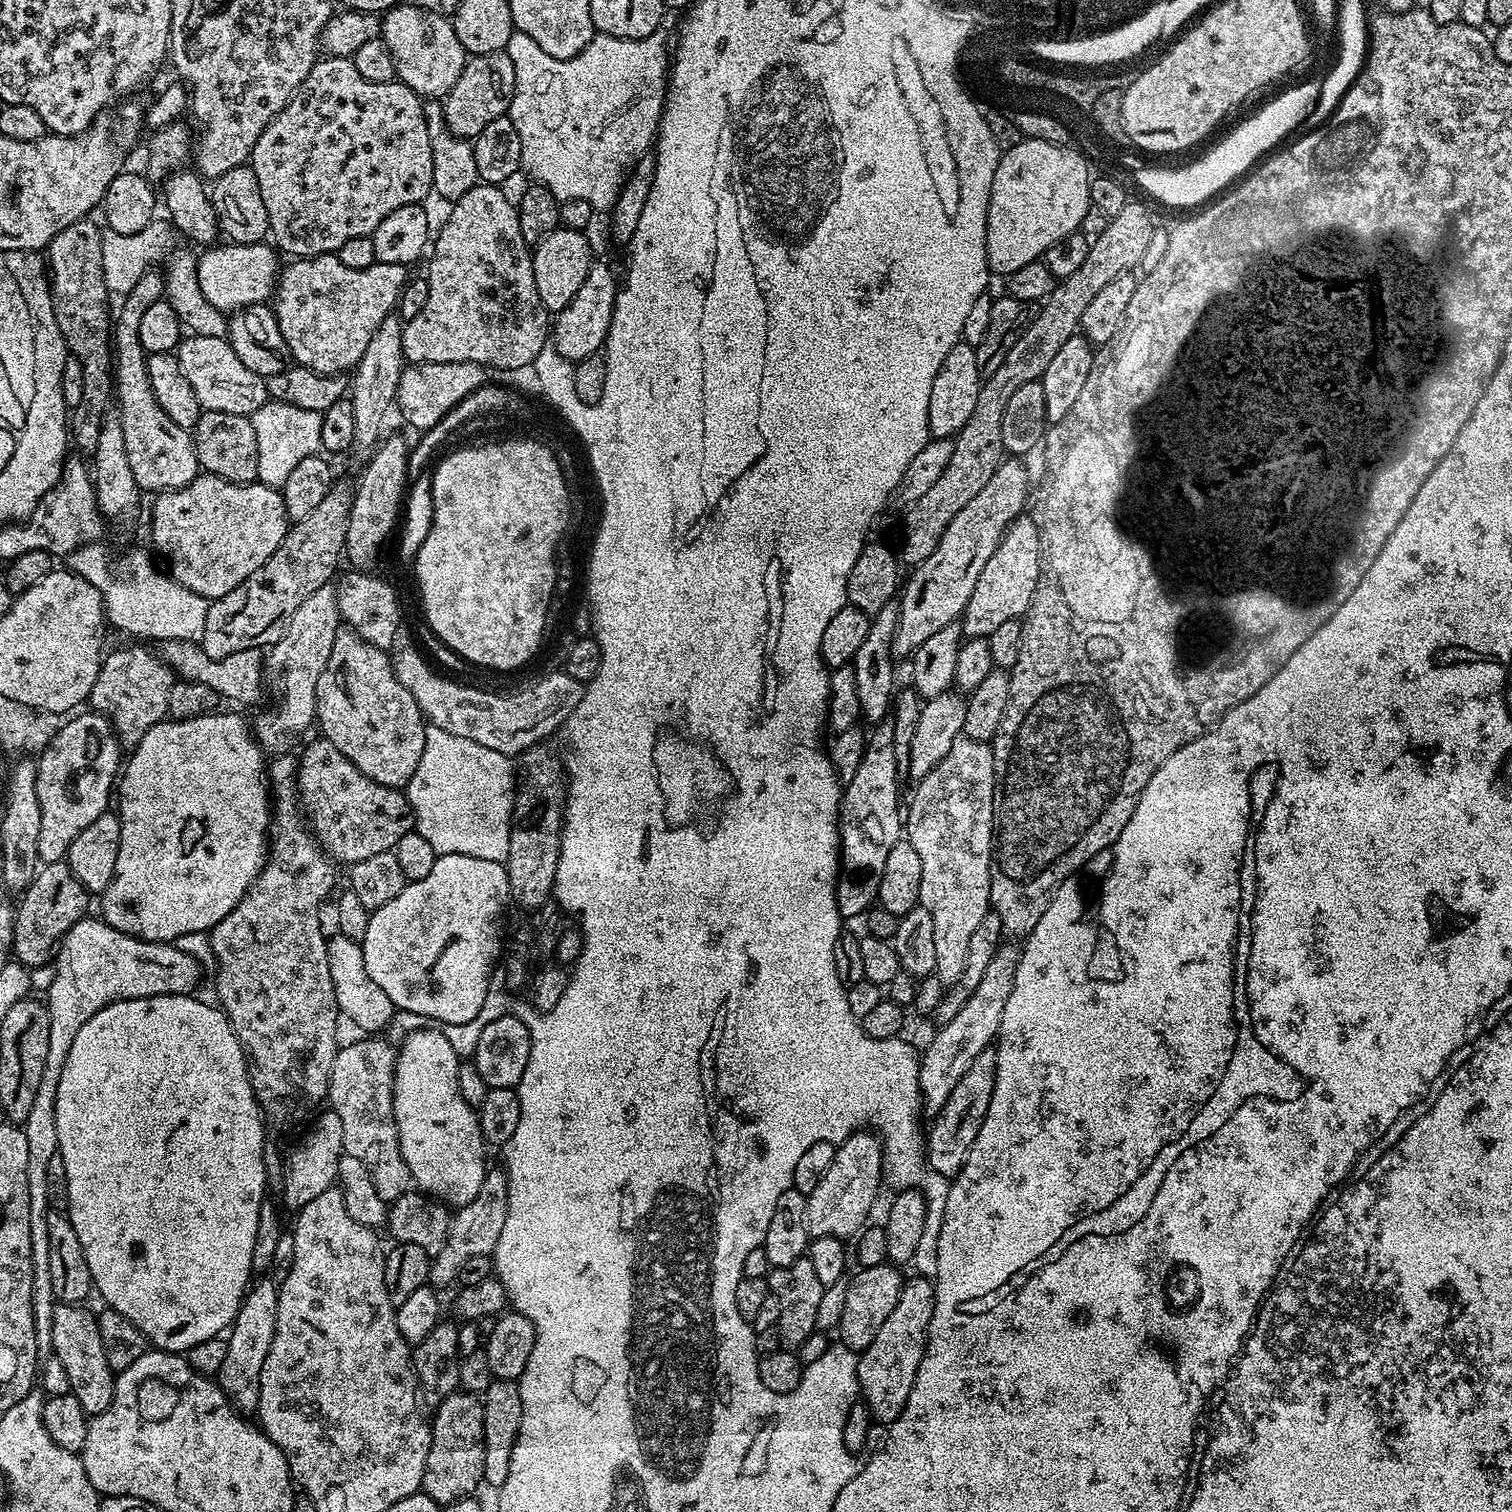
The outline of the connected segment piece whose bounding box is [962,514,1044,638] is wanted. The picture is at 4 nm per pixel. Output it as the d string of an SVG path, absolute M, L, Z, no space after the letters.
M1021 514L1005 530L994 554L978 575L970 600L962 615L962 632L965 637L987 637L1002 622L1020 620L1028 615L1028 608L1038 586L1044 555L1040 549L1040 531L1031 515Z

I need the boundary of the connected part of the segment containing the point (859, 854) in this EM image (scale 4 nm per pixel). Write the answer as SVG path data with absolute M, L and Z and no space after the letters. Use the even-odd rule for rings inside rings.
M891 714L884 716L870 731L857 773L841 795L841 872L836 885L836 905L846 920L867 913L877 901L887 855L902 838L902 808L898 806L900 765L894 746L894 718Z

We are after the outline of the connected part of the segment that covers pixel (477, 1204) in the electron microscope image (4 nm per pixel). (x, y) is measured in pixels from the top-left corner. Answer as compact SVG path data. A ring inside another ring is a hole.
M489 1167L484 1174L482 1190L478 1190L478 1198L466 1206L455 1209L448 1221L448 1237L437 1256L431 1257L428 1279L431 1287L443 1290L447 1284L456 1284L462 1266L474 1254L492 1256L498 1246L498 1237L502 1234L502 1225L506 1222L508 1209L508 1176L503 1167Z

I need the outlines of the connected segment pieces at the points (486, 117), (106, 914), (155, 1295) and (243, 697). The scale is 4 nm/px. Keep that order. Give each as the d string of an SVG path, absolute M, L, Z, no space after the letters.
M507 51L491 52L465 59L458 82L443 97L444 121L457 138L475 138L494 122L494 118L509 115L508 107L514 98L514 62Z
M217 710L208 712L198 718L186 718L174 720L165 718L150 730L146 730L146 738L138 742L138 746L131 749L129 758L122 768L122 775L118 780L118 794L120 790L120 808L118 815L122 826L122 838L118 846L118 862L114 862L114 878L110 878L110 886L99 897L102 919L114 930L122 930L122 934L130 934L139 940L150 942L183 941L186 934L191 932L211 933L212 927L246 894L246 890L256 881L256 876L264 869L264 861L270 847L268 825L270 823L270 789L266 775L266 756L257 739L253 735L253 729L249 721L244 721L236 712L224 712Z
M195 995L187 996L151 996L150 998L134 998L133 1000L119 1000L113 1004L107 1004L99 1008L92 1017L74 1034L74 1042L70 1042L70 1054L66 1054L66 1066L62 1066L62 1078L58 1082L58 1094L56 1095L56 1129L58 1130L58 1154L66 1166L66 1186L68 1187L68 1206L66 1215L68 1221L74 1226L74 1234L78 1234L78 1242L82 1242L82 1254L86 1254L86 1266L90 1266L90 1274L95 1291L100 1292L107 1307L118 1310L118 1314L126 1314L138 1330L148 1339L153 1349L162 1352L174 1352L187 1354L190 1346L198 1346L198 1342L206 1342L206 1338L220 1336L225 1330L231 1328L232 1319L238 1314L240 1304L244 1301L244 1294L250 1287L253 1279L252 1259L254 1258L254 1237L258 1235L258 1214L261 1204L265 1203L266 1174L263 1172L263 1142L266 1139L266 1121L260 1111L260 1104L256 1095L252 1093L252 1083L248 1077L248 1062L244 1055L244 1047L240 1045L240 1039L236 1037L236 1031L232 1023L223 1011L215 1003L207 1004L204 1000L195 1000Z
M167 640L161 645L161 657L184 680L210 686L221 699L238 700L246 704L256 703L264 692L264 654L259 648L240 650L220 659L212 659L199 643L187 640Z

